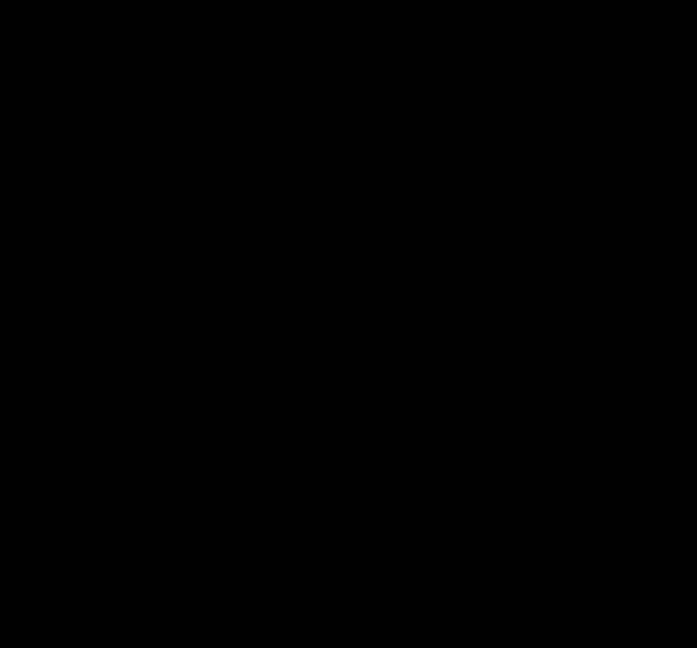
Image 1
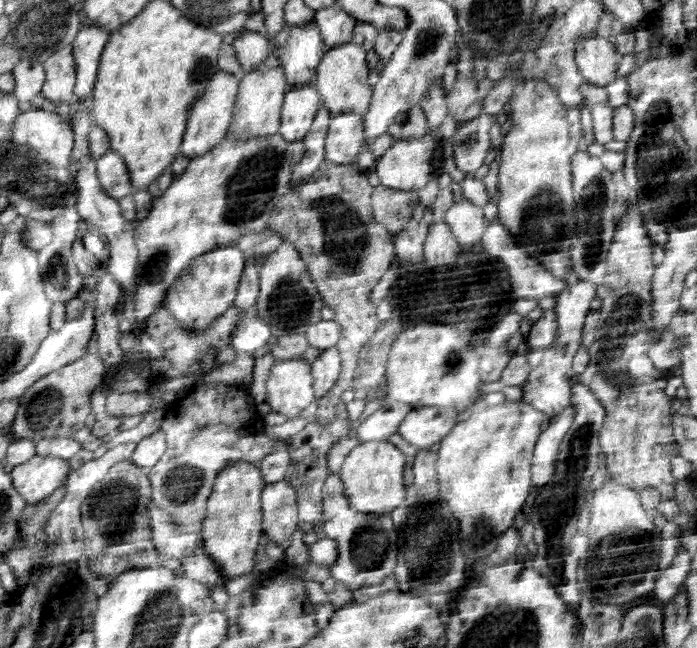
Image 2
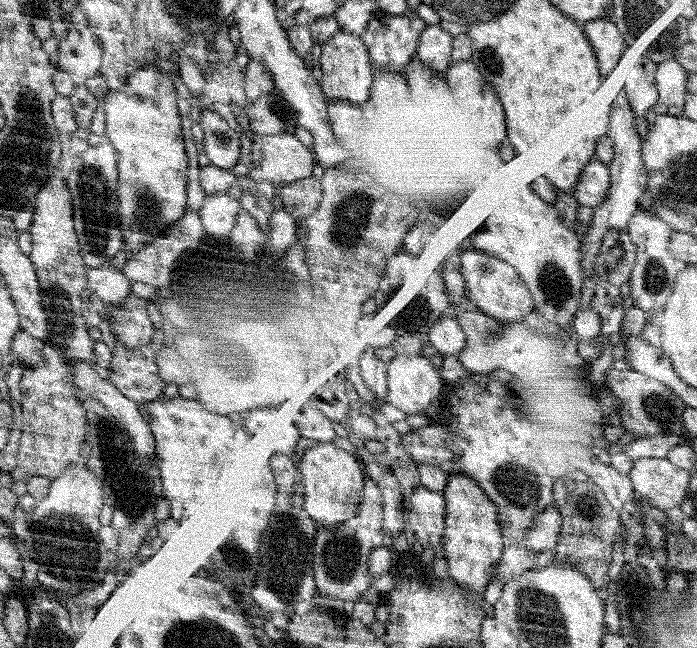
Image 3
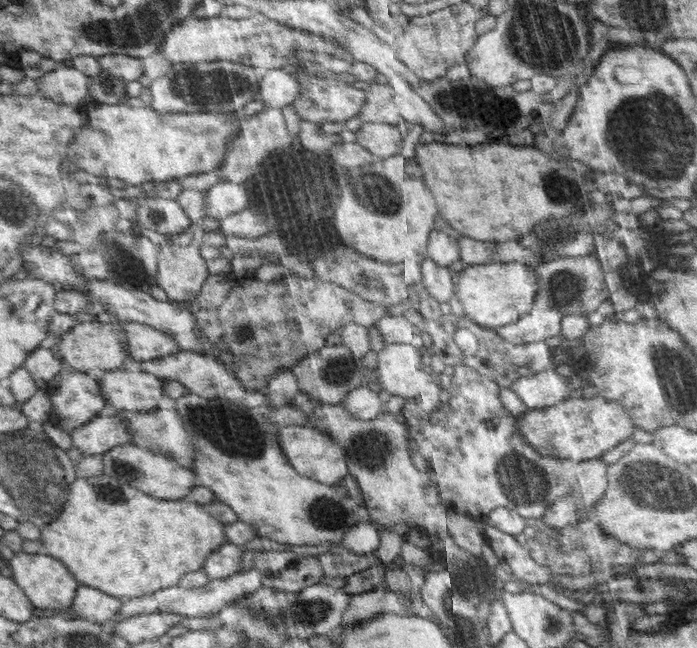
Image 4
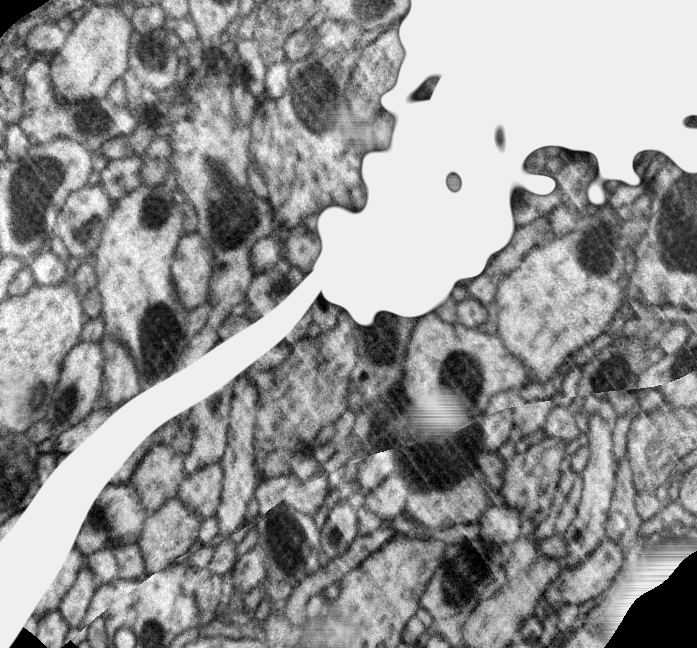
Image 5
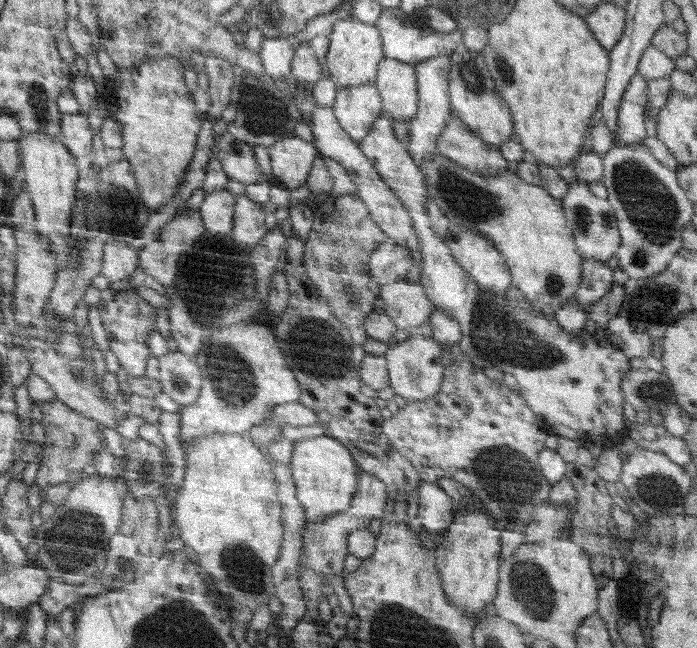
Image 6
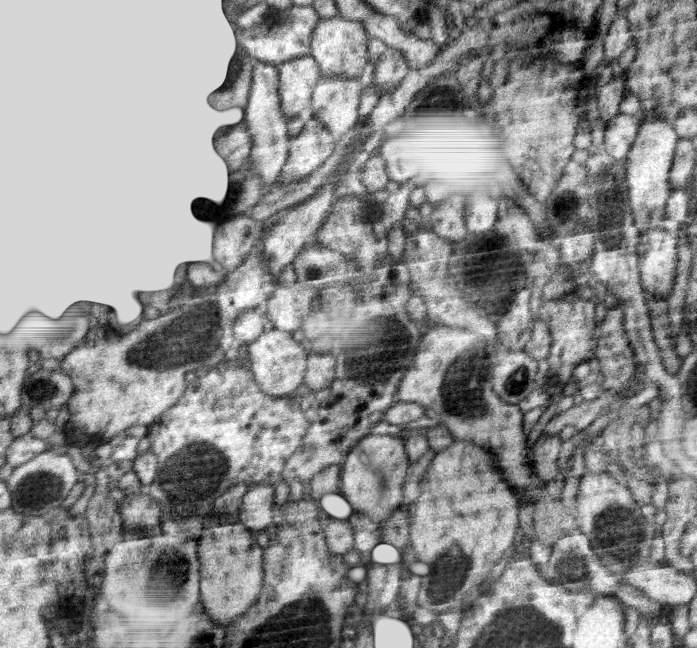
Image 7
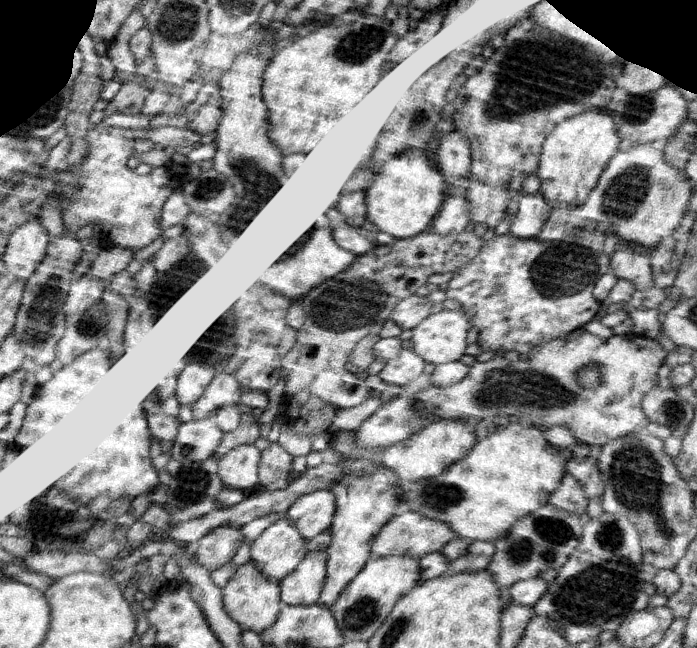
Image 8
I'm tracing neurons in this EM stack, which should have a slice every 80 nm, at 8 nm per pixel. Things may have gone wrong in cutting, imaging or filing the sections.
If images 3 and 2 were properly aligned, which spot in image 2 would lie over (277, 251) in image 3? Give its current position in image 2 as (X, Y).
(413, 256)

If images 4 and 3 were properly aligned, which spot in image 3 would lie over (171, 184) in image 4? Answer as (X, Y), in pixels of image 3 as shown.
(192, 157)

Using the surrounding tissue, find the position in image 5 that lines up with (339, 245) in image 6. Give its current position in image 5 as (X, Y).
(301, 404)

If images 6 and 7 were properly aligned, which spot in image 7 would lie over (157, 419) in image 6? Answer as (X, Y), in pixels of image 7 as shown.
(539, 419)

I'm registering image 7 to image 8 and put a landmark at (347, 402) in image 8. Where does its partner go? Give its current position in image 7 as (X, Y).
(322, 256)

